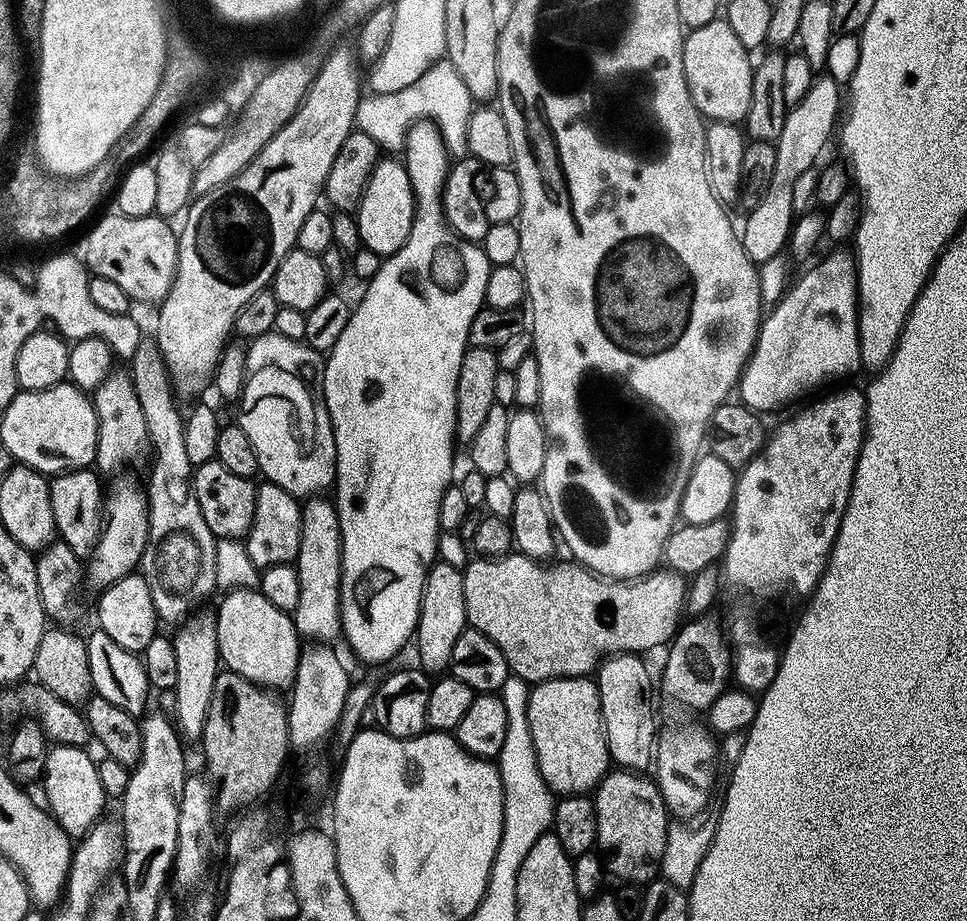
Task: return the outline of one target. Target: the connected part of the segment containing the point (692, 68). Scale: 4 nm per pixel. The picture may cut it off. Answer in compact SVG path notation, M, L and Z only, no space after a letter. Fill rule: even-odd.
M717 18L714 22L706 22L706 26L691 29L685 35L682 50L682 66L686 74L686 86L690 90L690 98L705 121L721 120L731 124L740 124L750 110L750 90L752 89L752 69L750 50L738 42L738 34L730 30L727 19Z

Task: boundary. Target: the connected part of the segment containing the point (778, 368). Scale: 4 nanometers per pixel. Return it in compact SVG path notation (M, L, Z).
M832 250L829 256L824 256L817 262L813 268L808 268L800 276L800 281L794 283L785 291L784 295L771 309L772 312L763 317L762 327L758 337L756 351L752 353L751 360L748 361L748 367L745 368L743 375L740 376L738 385L738 396L745 407L750 408L760 414L776 410L786 404L795 403L796 388L794 388L794 376L834 376L838 380L846 378L851 372L861 371L860 362L860 310L858 307L858 293L856 291L856 258L851 251L840 252L844 250Z

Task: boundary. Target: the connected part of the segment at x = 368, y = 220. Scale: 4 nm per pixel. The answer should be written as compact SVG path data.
M390 158L379 159L376 163L363 196L356 211L356 224L359 226L361 245L374 252L381 258L393 256L405 245L410 236L415 216L415 200L412 183L403 163Z

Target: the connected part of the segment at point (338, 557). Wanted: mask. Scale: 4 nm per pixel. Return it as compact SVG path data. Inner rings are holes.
M328 498L303 501L302 542L294 565L298 574L298 606L294 613L296 630L308 642L332 642L340 631L340 575L342 574L342 538L336 505Z

